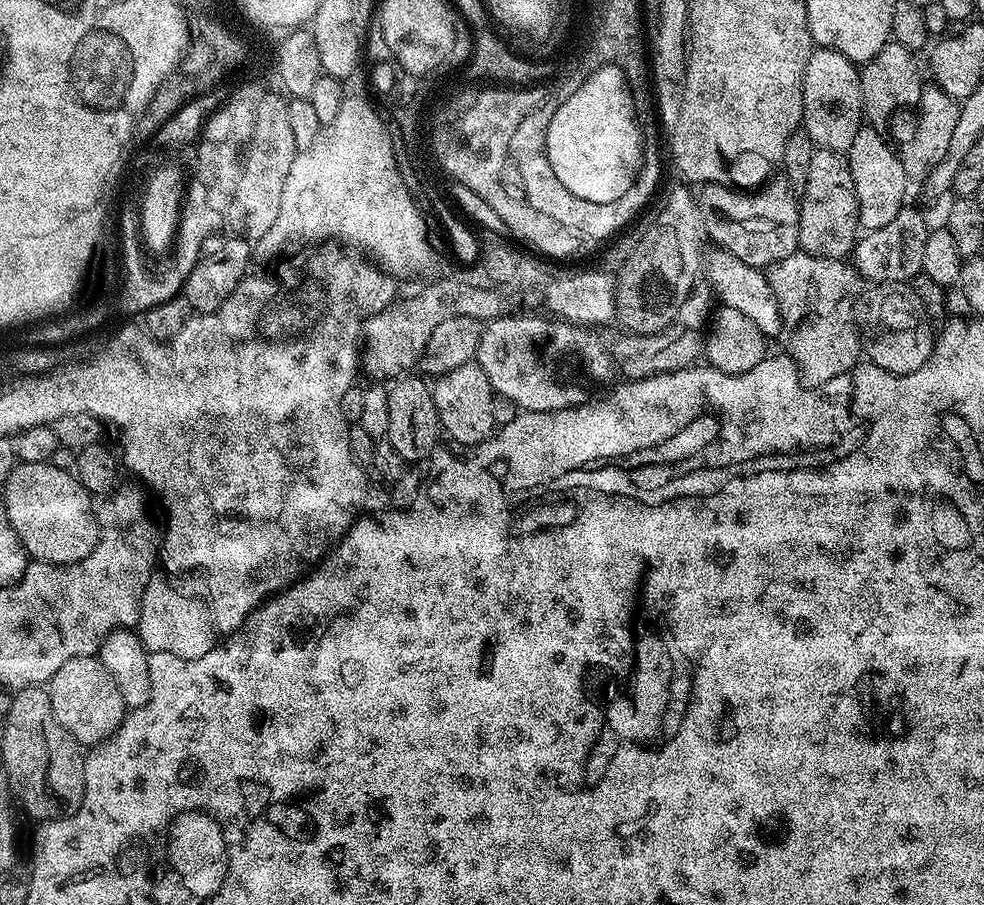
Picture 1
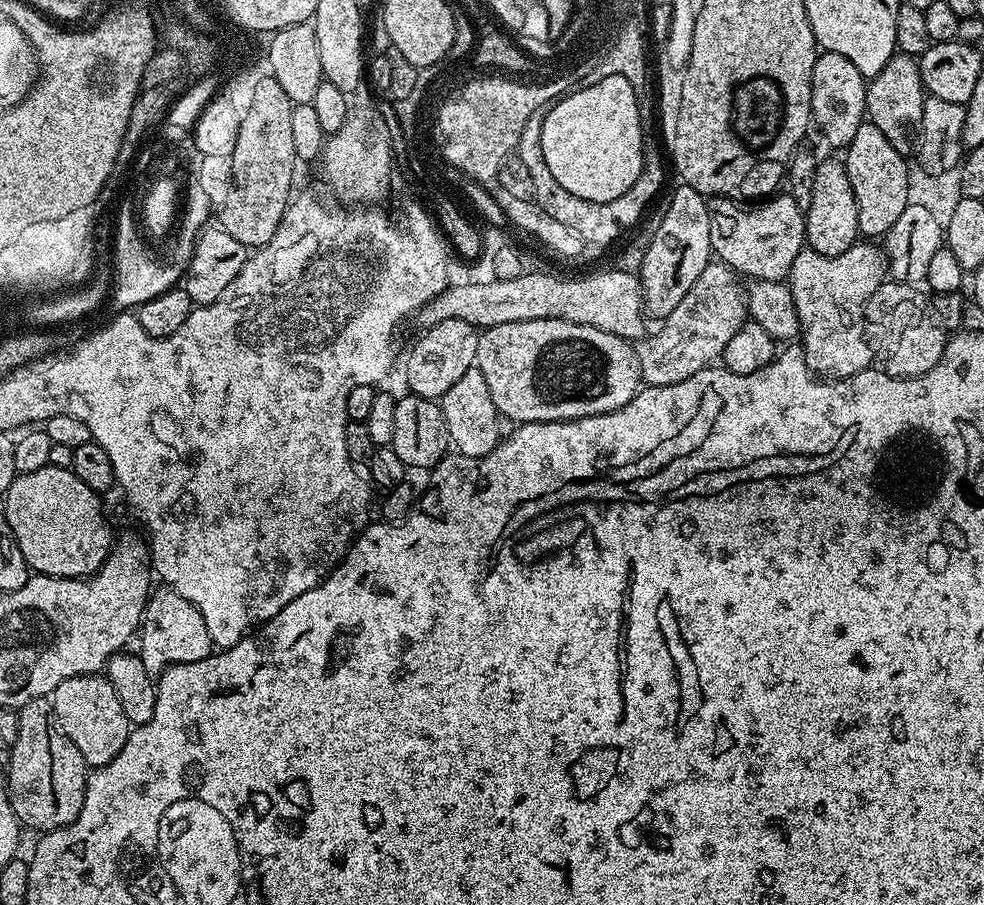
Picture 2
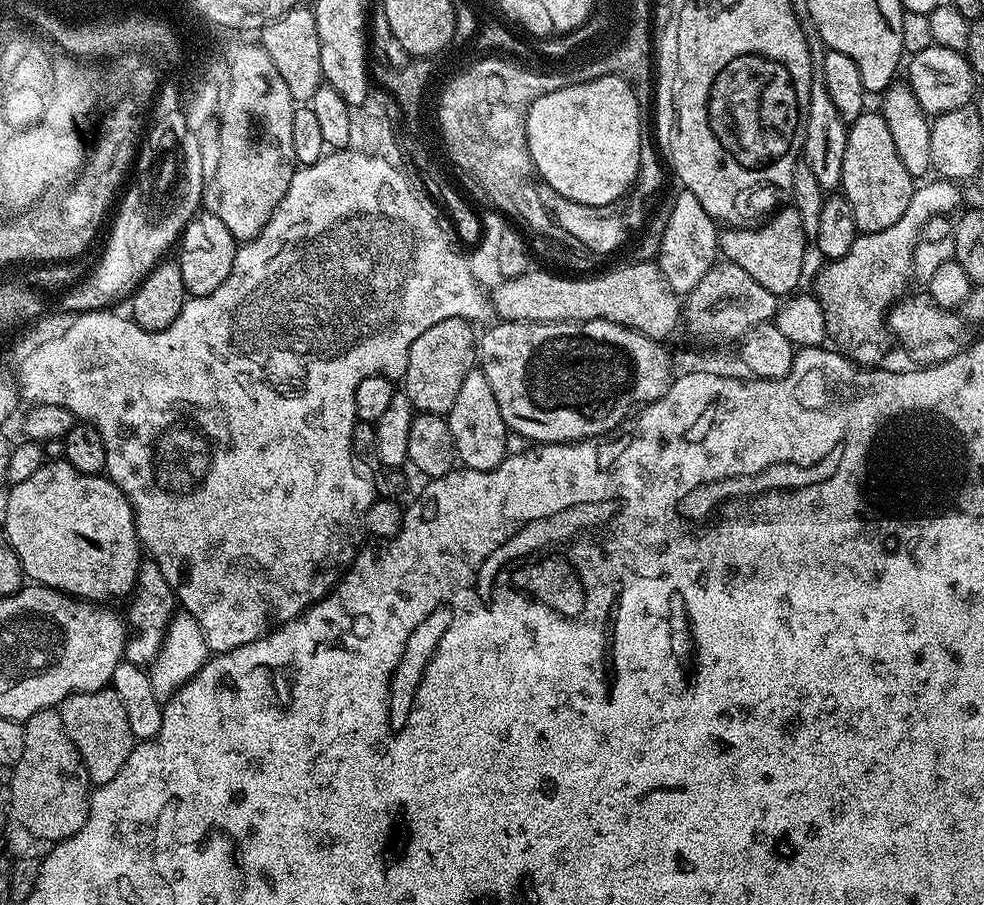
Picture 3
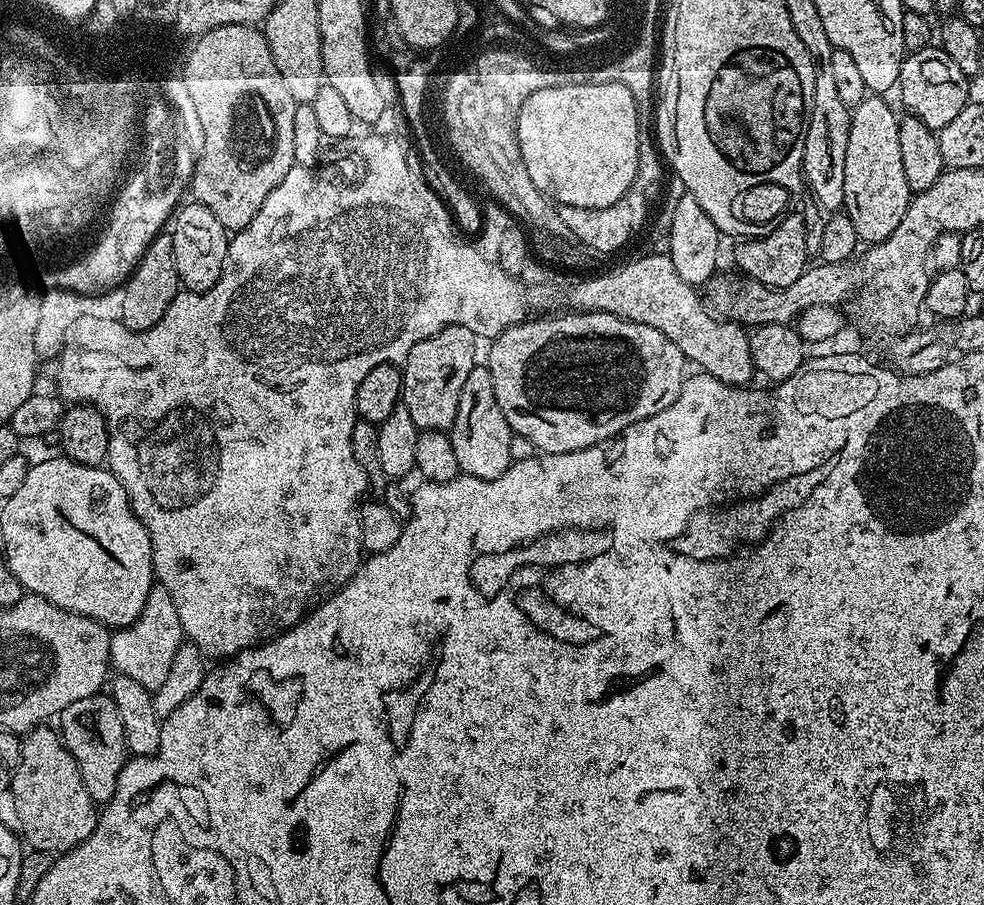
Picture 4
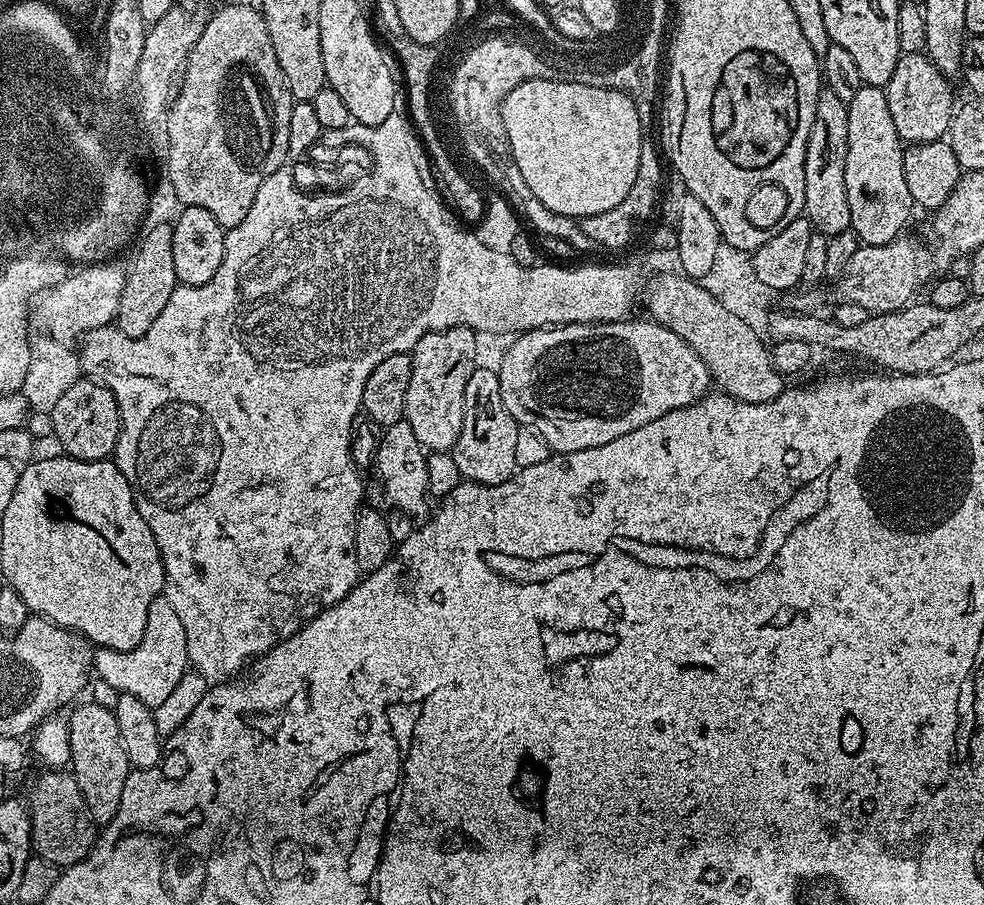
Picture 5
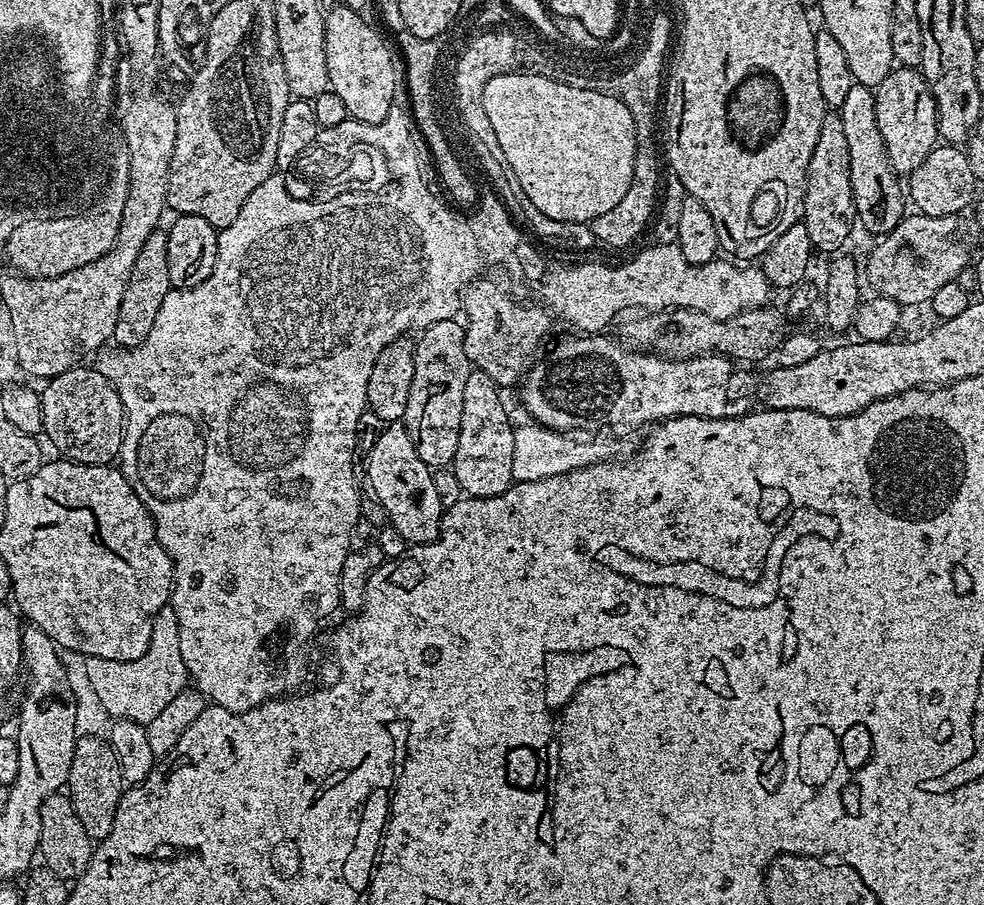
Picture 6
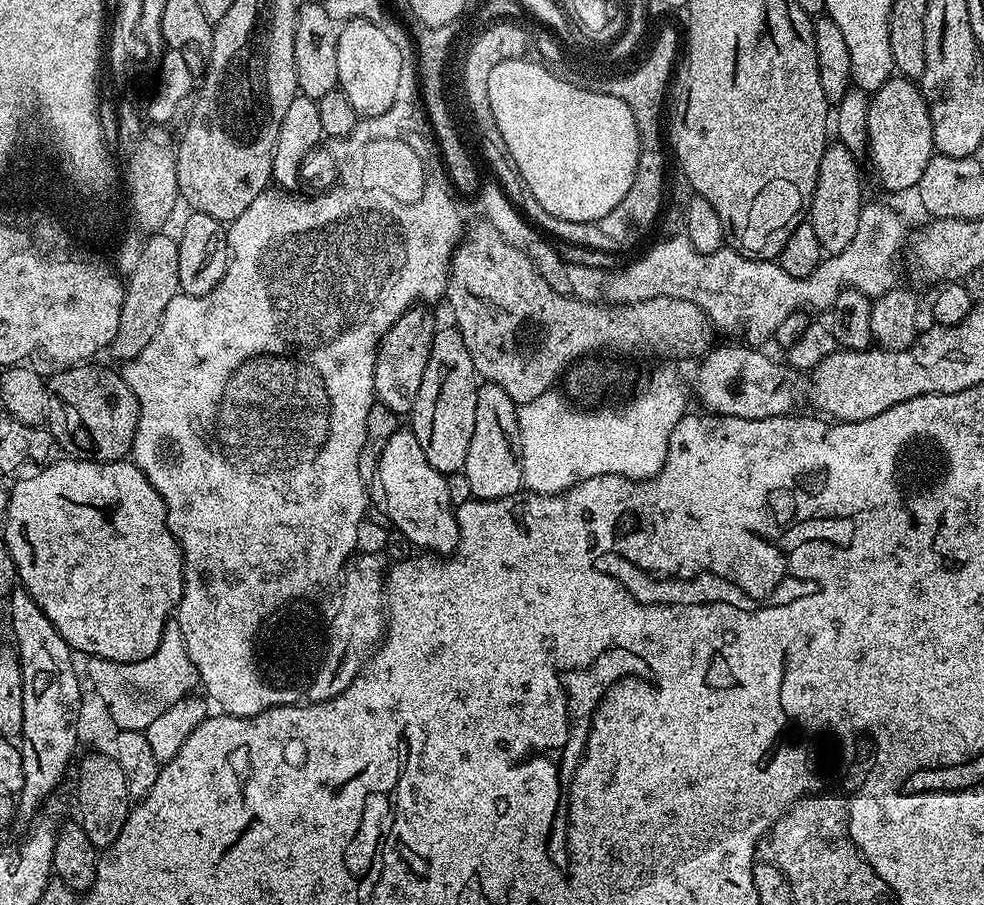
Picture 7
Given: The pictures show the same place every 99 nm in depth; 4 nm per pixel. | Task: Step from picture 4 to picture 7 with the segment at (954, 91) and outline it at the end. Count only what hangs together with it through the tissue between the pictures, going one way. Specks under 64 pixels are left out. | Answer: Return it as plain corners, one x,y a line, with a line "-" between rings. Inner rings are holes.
899,74
871,93
868,106
868,146
872,164
880,175
880,184
892,192
915,189
922,178
922,170
934,154
932,146
932,119
928,103
920,92
919,83

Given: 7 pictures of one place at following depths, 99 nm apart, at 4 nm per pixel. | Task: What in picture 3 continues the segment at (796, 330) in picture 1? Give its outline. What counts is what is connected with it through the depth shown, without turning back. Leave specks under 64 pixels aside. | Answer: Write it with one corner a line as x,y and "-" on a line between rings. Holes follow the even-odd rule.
932,178
924,183
928,182
929,184
924,184
921,188
919,185
913,191
910,198
910,206
906,206
906,214
902,214
902,218
898,218
898,222
894,222
894,226
890,226
886,230
865,232
857,235
854,246
850,246
850,250
846,250
846,254
842,258
827,261
823,265
825,268
816,276
814,295
824,311
828,336
830,340
833,340
831,343
843,355
847,356
849,361
855,362
857,365
880,366
872,364
882,363
884,355
888,352
890,333
886,323
886,309
897,298
905,295
906,289
904,287
907,286
908,280
910,281
912,276
912,254
922,226
930,218
955,213
961,207
961,205
959,206
960,192
956,189
959,187
953,181
943,178

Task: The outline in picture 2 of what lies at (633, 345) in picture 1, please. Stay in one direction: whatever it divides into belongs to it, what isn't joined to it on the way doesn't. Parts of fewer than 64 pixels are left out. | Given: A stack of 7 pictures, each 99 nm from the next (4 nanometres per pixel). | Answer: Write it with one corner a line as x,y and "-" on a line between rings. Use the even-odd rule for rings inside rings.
709,262
706,270
698,274
698,282
690,286
686,298
670,310
670,314
663,317
660,329
656,333
645,335
644,339
635,345
636,357
640,363
640,379
648,386
670,386
674,382
682,382
682,378
690,378
690,374
698,374
698,370
709,367
719,361
726,350
726,342
738,334
740,327
750,316
750,304
746,299
746,292
740,289
741,281
737,273
726,264

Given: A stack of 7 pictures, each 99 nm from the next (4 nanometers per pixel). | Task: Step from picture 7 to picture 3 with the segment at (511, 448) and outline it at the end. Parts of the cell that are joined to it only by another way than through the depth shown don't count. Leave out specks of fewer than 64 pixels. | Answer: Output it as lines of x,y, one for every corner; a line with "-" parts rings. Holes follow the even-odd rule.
473,370
462,378
462,386
454,398
454,406
446,413
446,419
454,438
456,460
463,467
488,472
491,468
497,468
508,455
506,434
510,430
502,418
502,410
498,410
494,390
490,390
490,382
486,382
484,372

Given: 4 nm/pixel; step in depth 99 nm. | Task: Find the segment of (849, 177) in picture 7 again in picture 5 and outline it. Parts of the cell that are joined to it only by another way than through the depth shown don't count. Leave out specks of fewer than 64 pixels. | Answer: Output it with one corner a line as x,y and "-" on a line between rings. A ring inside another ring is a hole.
821,87
814,110
814,126
810,126
810,138
806,142
806,190
803,215
815,231
830,237
842,234
852,227
850,202
846,202
846,150
850,142
850,118
848,105
834,90

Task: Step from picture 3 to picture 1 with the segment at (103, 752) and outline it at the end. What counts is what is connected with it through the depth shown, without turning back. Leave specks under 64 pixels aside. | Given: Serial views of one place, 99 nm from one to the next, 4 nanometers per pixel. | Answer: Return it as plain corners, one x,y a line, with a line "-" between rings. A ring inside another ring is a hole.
96,656
70,658
70,662
64,663
49,678
46,691
54,710
54,718
80,746
95,746
110,739
126,715
122,694
118,694
118,686
114,686
110,670
106,670
106,666
102,666

